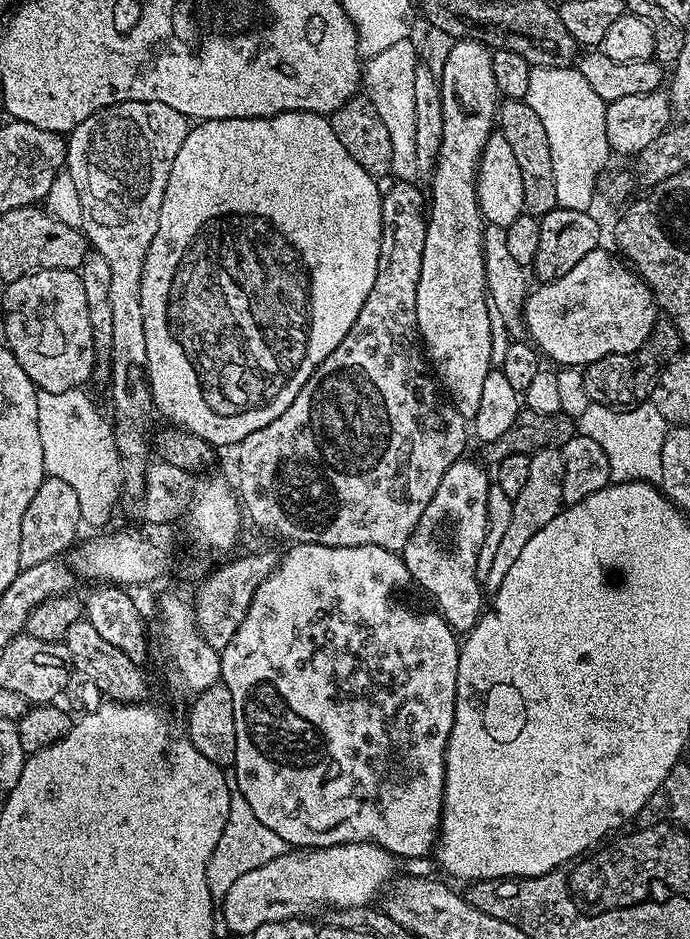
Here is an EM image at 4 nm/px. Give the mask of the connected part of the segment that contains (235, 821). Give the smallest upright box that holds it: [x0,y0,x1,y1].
[206,791,286,901]

